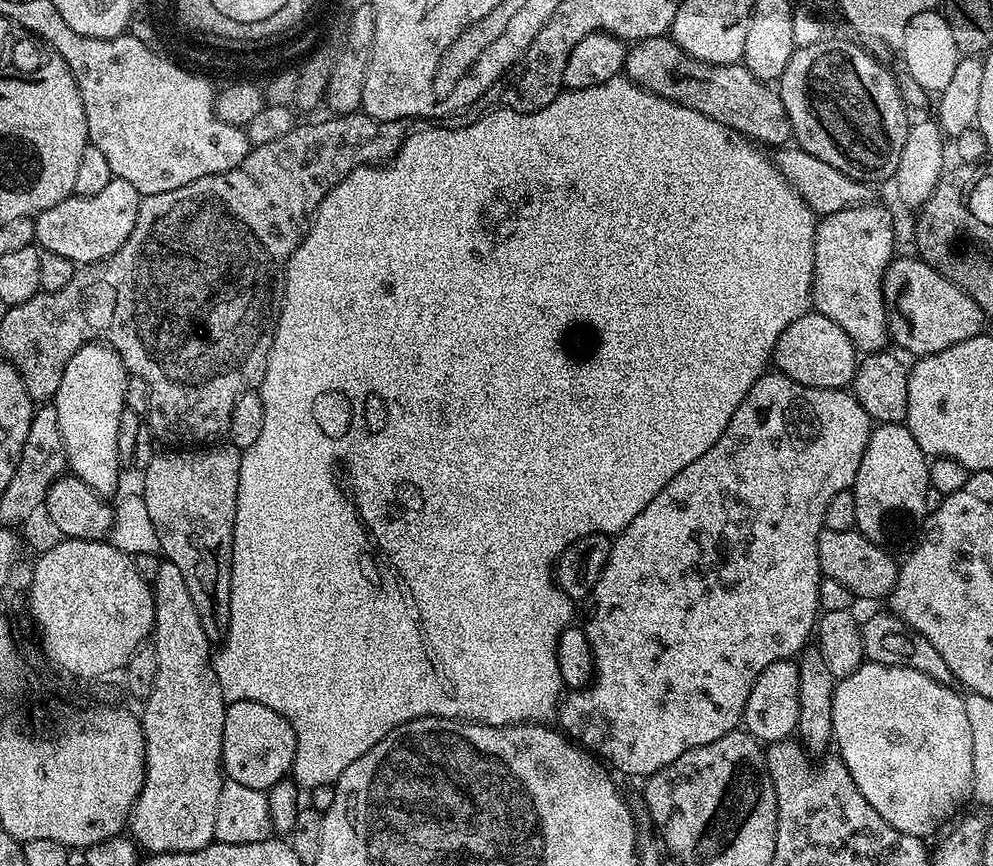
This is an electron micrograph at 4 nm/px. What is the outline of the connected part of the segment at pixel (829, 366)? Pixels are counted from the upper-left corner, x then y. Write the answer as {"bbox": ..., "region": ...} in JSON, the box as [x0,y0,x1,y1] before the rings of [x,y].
{"bbox":[771,310,858,389],"region":[[[809,310],[790,322],[790,326],[782,330],[782,334],[778,334],[771,363],[775,371],[789,376],[802,386],[847,389],[856,373],[858,350],[850,342],[846,330],[838,326],[838,322],[830,322],[830,318],[820,312]]]}

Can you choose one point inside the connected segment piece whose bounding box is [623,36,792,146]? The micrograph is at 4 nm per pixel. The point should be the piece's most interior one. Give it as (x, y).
(728, 93)

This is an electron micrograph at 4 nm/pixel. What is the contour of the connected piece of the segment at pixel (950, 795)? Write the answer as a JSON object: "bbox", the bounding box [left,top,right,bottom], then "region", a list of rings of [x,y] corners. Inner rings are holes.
{"bbox":[834,662,973,837],"region":[[[865,662],[854,674],[839,681],[834,690],[835,751],[846,770],[850,770],[850,778],[854,778],[854,786],[858,786],[862,798],[894,830],[902,830],[902,834],[935,837],[941,831],[939,828],[973,795],[973,739],[966,718],[965,697],[954,689],[913,668]]]}

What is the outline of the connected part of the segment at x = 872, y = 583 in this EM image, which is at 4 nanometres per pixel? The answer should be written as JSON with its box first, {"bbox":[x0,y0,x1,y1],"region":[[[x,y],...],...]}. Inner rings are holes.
{"bbox":[816,530,898,601],"region":[[[824,530],[817,535],[816,545],[821,573],[834,578],[834,582],[842,582],[842,586],[846,586],[846,590],[850,590],[853,597],[883,601],[895,588],[898,560],[888,553],[887,547],[870,542],[861,532]]]}

